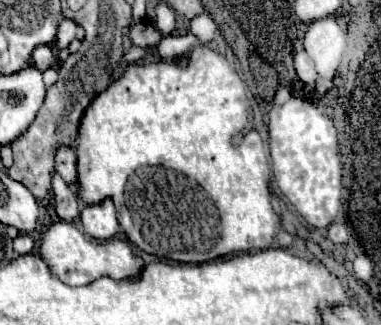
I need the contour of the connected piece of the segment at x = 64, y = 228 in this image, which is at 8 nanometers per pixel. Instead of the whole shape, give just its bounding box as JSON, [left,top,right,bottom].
[39,222,145,286]

